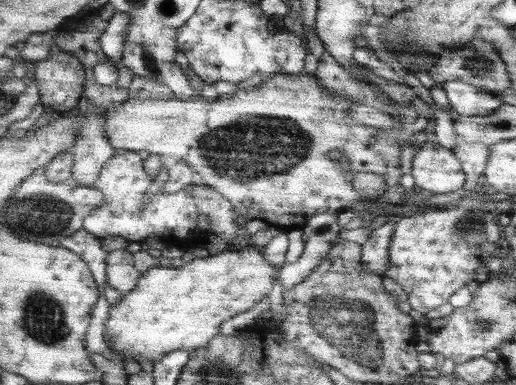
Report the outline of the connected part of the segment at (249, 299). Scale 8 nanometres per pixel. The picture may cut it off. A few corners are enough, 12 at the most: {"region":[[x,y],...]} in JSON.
{"region":[[259,248],[142,273],[111,306],[123,362],[205,347],[273,287]]}

